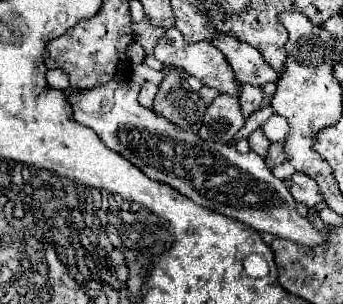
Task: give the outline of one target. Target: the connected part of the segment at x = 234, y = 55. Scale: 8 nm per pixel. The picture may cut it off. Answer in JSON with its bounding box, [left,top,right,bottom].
[212,35,280,85]

